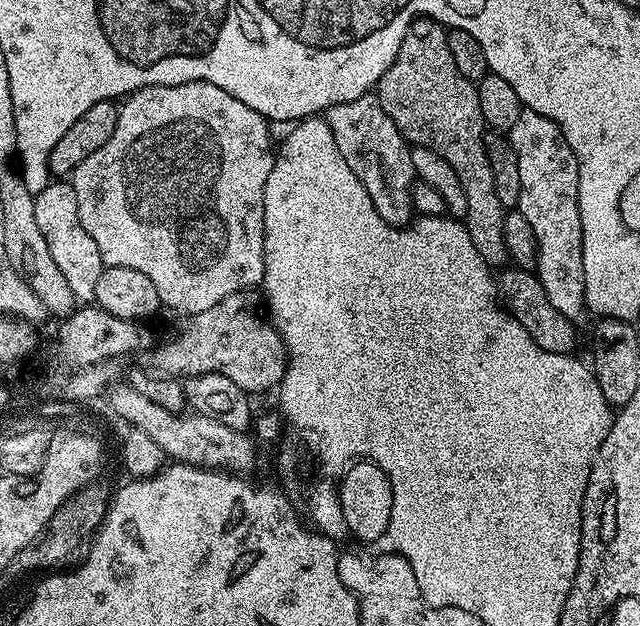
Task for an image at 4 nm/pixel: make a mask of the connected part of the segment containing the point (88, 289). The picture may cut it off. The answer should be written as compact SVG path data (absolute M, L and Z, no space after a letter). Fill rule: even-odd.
M51 181L40 194L34 197L36 205L36 225L40 225L40 233L44 233L44 241L48 241L48 249L60 268L60 274L68 280L72 289L72 297L79 304L90 305L96 297L96 284L100 282L103 261L100 249L96 249L96 241L88 234L88 229L80 225L80 209L76 209L76 193L70 181Z

